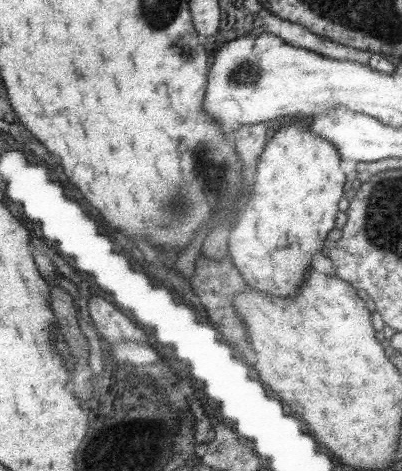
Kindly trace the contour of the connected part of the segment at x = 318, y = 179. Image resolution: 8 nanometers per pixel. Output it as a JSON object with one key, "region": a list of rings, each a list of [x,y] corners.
{"region":[[[307,122],[278,125],[276,129],[274,135],[265,141],[256,163],[256,177],[250,186],[248,200],[238,213],[238,221],[229,230],[228,255],[246,285],[274,297],[294,297],[304,275],[308,274],[312,254],[322,252],[324,238],[335,222],[344,174],[340,170],[337,148],[330,141],[314,135],[307,128]]]}

